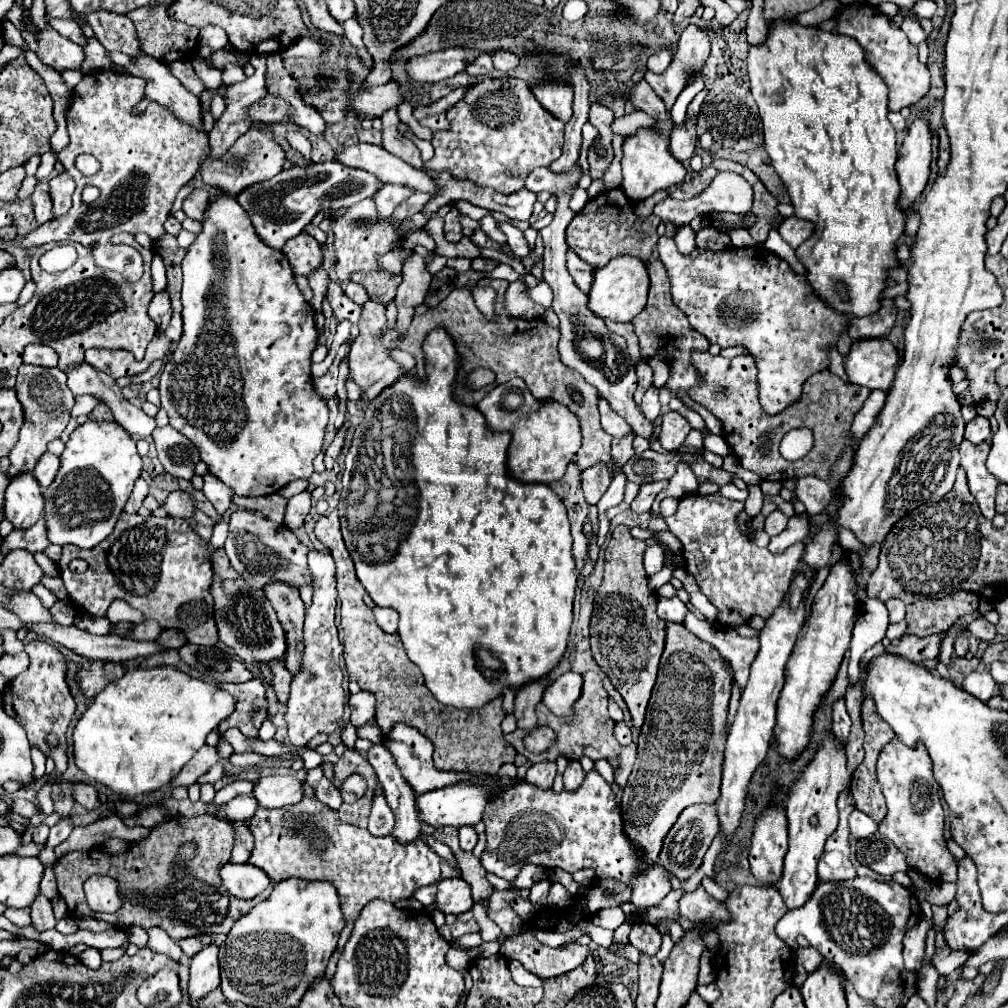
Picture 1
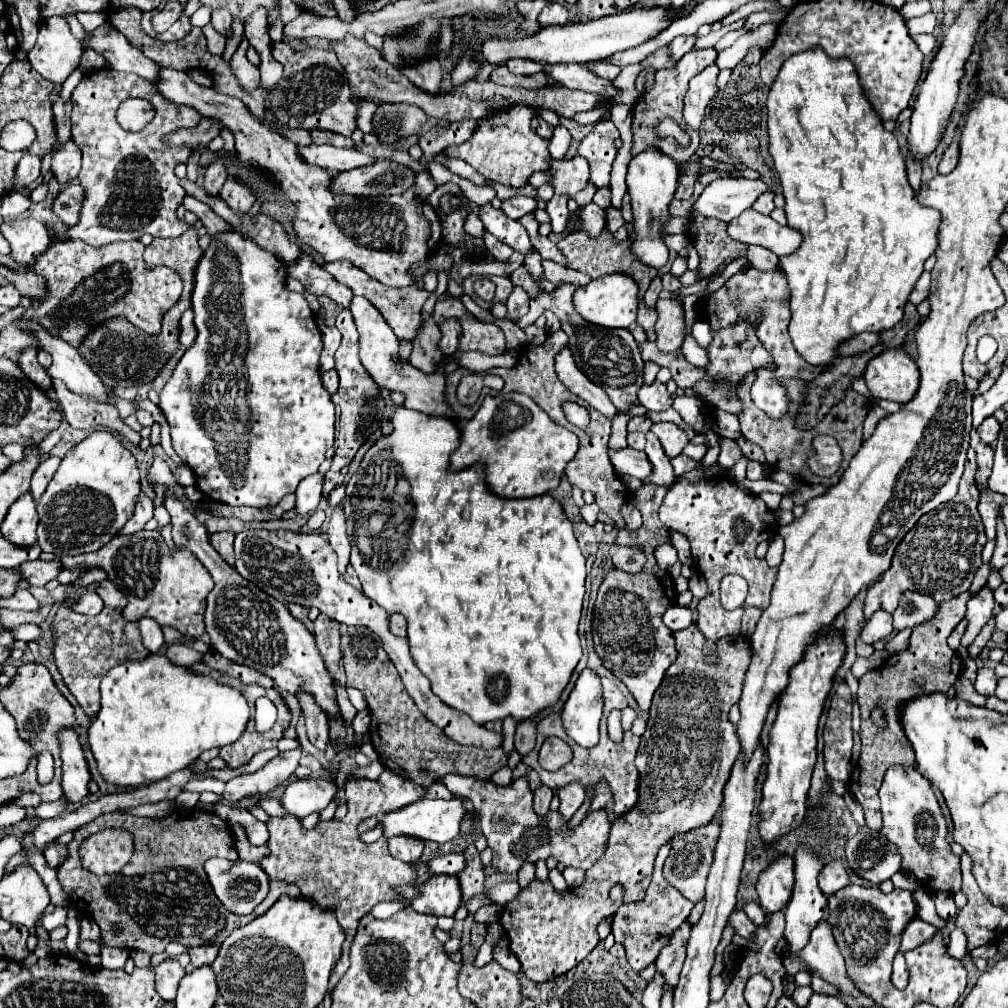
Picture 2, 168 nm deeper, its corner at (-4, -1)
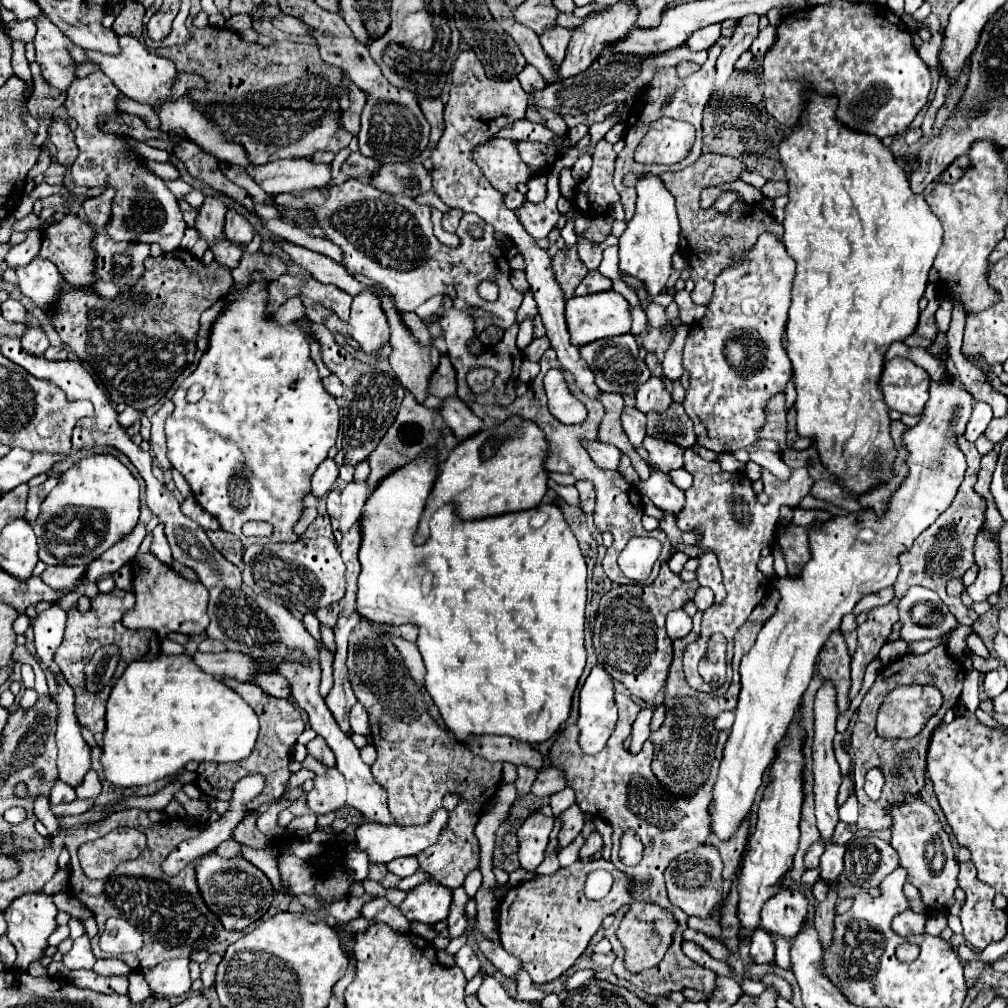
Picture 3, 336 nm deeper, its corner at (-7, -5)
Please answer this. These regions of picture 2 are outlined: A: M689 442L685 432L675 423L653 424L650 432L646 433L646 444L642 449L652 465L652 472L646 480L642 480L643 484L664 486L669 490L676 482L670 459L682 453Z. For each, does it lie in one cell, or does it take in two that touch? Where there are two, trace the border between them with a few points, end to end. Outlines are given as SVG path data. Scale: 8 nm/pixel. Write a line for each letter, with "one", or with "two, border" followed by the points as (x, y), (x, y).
A: two, border (650, 432), (659, 441), (664, 454), (669, 459)

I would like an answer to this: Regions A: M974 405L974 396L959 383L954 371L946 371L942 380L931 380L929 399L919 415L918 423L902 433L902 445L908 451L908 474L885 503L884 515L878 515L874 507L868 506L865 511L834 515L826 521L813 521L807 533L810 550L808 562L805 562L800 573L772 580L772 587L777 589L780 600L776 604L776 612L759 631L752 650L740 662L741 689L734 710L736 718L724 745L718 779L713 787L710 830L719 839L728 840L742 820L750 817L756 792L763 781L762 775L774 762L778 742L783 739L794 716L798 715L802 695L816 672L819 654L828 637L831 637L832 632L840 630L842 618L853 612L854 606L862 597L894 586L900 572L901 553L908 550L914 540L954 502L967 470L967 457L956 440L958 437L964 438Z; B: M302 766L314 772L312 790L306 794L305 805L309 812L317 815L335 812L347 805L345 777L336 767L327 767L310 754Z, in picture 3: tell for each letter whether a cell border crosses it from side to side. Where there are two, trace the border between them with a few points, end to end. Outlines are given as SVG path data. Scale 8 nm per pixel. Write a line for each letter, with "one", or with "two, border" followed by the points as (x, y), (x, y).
A: one
B: one

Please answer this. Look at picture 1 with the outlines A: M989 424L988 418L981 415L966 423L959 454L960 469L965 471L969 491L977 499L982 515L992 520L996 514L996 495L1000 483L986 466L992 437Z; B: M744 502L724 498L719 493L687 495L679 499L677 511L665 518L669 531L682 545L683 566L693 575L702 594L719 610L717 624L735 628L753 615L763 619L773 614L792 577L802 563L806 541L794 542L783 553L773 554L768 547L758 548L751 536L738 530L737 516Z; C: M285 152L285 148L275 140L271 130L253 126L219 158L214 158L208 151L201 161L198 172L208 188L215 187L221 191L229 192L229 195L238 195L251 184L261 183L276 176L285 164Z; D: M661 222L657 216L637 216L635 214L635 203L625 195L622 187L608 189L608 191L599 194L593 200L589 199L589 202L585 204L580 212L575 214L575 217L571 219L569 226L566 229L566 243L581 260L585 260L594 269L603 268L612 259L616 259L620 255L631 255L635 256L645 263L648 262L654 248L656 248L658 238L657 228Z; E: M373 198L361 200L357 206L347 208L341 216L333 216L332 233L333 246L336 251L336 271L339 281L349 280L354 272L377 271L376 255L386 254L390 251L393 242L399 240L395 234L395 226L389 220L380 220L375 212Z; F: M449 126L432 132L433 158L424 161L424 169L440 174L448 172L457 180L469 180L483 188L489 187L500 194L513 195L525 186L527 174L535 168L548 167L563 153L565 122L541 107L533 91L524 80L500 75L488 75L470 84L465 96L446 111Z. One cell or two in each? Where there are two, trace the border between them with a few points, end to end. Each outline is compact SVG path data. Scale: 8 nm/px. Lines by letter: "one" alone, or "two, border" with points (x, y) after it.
A: two, border (964, 440), (968, 439), (975, 444), (985, 440), (990, 441)
B: one
C: one
D: one
E: one
F: one

